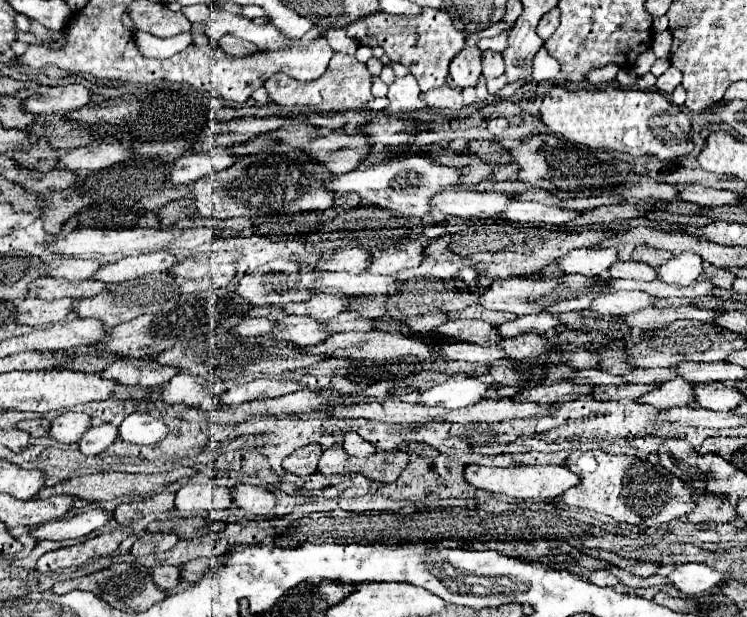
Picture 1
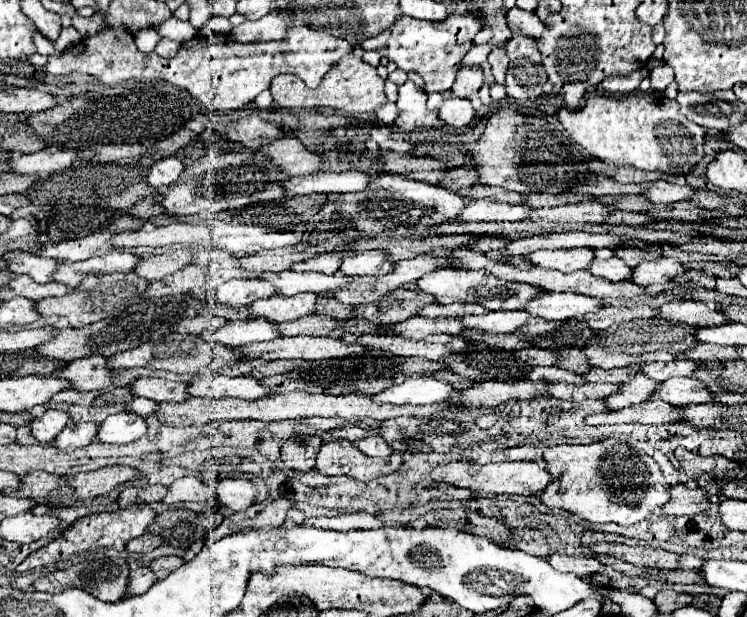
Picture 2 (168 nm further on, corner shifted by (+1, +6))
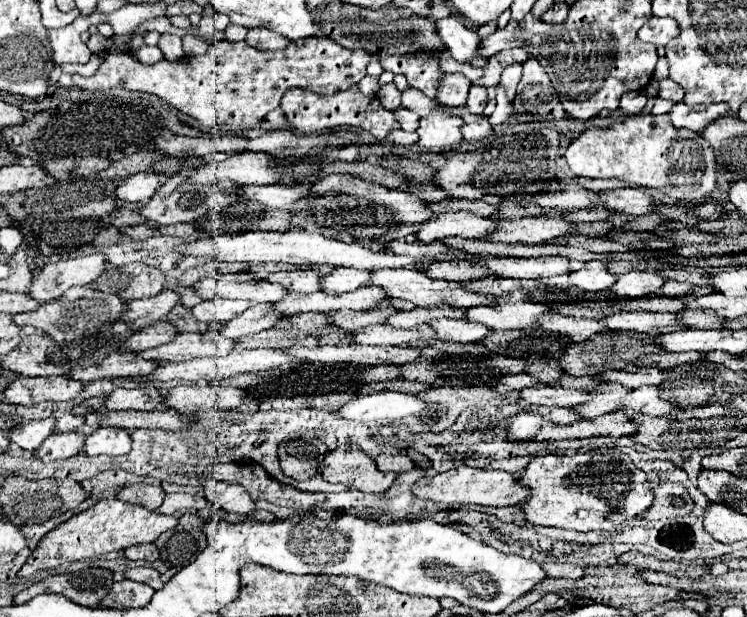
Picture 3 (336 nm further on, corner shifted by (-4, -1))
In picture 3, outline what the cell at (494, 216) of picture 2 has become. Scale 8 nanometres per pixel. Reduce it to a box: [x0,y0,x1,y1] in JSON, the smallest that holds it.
[416,211,500,241]

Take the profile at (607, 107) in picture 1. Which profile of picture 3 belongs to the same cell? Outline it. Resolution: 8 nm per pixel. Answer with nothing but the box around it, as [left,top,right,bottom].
[566,113,716,203]

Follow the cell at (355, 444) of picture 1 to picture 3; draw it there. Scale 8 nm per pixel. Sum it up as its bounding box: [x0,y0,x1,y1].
[376,455,414,473]

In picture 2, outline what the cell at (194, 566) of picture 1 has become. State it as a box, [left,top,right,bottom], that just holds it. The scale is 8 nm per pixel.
[149,556,185,580]

